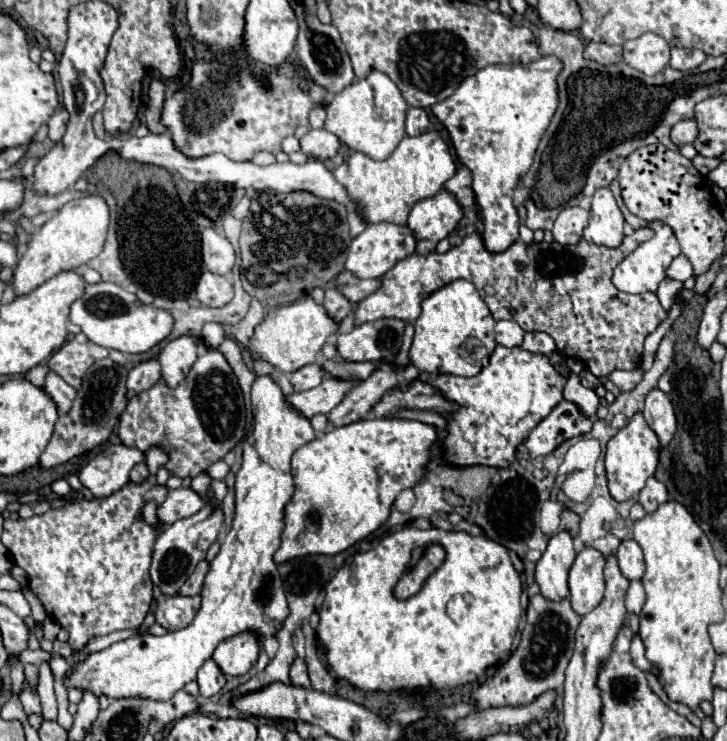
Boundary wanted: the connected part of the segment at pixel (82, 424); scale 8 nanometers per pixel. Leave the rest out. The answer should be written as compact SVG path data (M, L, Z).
M111 358L97 360L87 370L87 374L83 376L81 388L77 390L71 410L59 414L55 432L45 452L41 454L41 460L39 460L41 468L53 468L57 464L63 464L79 454L85 454L87 450L97 448L103 440L109 438L109 434L113 432L113 426L119 422L119 416L127 406L127 386L125 386L127 374L129 372L125 368L119 370L119 364L115 364Z

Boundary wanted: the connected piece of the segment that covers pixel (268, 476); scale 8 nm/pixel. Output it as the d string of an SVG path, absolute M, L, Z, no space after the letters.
M257 376L253 382L253 432L247 436L247 442L243 442L243 464L235 478L235 518L229 534L225 536L219 554L211 562L211 570L205 578L203 590L201 590L201 610L195 614L195 620L183 628L169 632L165 636L153 636L145 634L139 638L127 638L123 642L115 642L109 648L101 652L89 654L87 660L75 662L67 674L63 676L63 684L67 688L79 688L93 692L95 696L107 696L107 698L129 698L129 696L149 696L153 700L169 700L177 690L181 690L187 682L195 680L197 670L201 664L211 658L217 644L221 640L227 640L239 632L253 630L259 636L273 636L277 634L277 628L289 614L289 606L283 594L281 578L277 572L277 564L273 560L275 550L281 544L281 532L285 526L285 506L293 496L293 476L291 476L291 456L297 448L311 442L315 438L315 430L297 408L293 408L279 384L271 376Z

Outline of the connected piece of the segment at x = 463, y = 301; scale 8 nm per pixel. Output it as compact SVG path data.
M455 280L423 300L423 312L415 322L415 338L409 350L409 362L419 372L477 376L487 366L495 348L495 320L481 300L475 286L467 280Z

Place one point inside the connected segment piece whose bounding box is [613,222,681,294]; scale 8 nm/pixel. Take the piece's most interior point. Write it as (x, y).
(641, 271)

